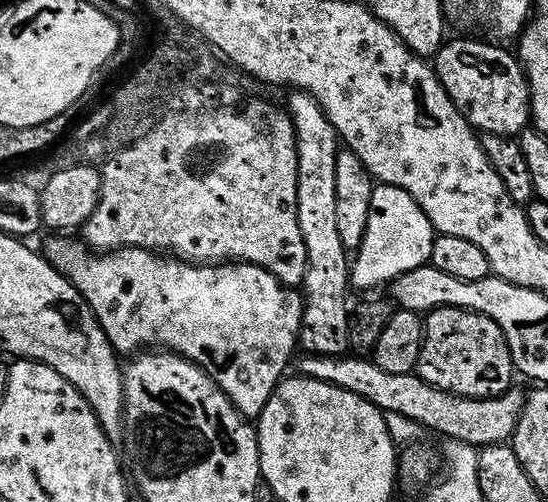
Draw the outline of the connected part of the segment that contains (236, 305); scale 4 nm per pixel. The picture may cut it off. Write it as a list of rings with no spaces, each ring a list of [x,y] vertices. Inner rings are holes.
[[[53,236],[49,242],[49,250],[47,249],[47,257],[52,262],[60,274],[65,275],[70,282],[76,286],[77,291],[85,298],[93,298],[91,307],[97,306],[97,310],[93,313],[101,314],[99,318],[105,318],[105,324],[101,327],[105,331],[105,337],[114,347],[120,346],[137,346],[140,342],[162,342],[162,347],[168,348],[170,351],[176,352],[189,359],[190,362],[196,362],[202,368],[209,368],[214,362],[217,365],[216,381],[222,390],[229,395],[233,403],[237,405],[237,410],[244,414],[250,420],[260,419],[261,413],[264,412],[264,406],[267,404],[269,397],[281,382],[283,375],[286,373],[285,365],[293,358],[293,349],[297,350],[299,346],[299,326],[296,321],[302,317],[303,303],[301,298],[288,286],[281,285],[279,279],[265,271],[259,266],[251,266],[246,262],[234,261],[232,264],[194,264],[192,261],[182,260],[177,256],[166,256],[161,252],[151,250],[115,250],[112,252],[94,252],[84,241],[72,242],[69,236]]]

